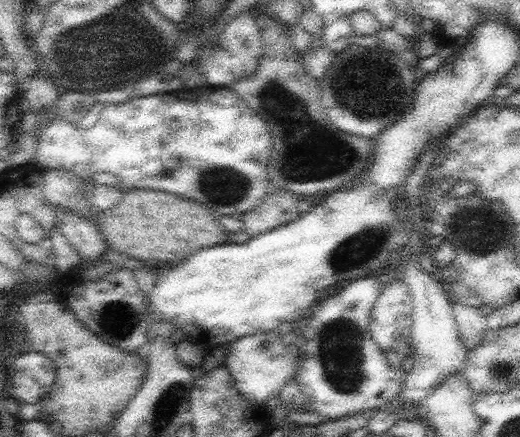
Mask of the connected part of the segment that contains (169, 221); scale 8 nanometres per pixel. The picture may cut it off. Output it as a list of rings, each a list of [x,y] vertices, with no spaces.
[[[125,191],[119,203],[109,211],[97,214],[94,221],[109,249],[117,249],[141,261],[157,259],[173,265],[183,263],[189,255],[205,247],[227,243],[229,235],[232,235],[216,217],[213,219],[213,211],[209,207],[201,207],[195,201],[181,199],[165,191]]]

